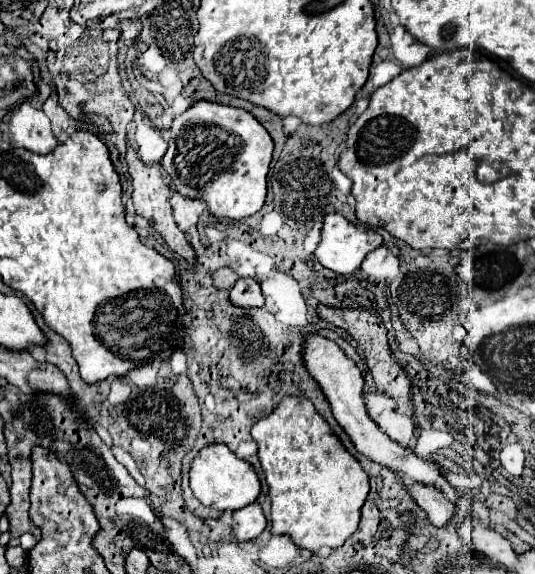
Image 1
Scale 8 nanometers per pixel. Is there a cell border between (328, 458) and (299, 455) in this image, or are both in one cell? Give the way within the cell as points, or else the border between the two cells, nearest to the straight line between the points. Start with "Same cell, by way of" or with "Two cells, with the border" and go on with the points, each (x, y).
Same cell, by way of (319, 454)

